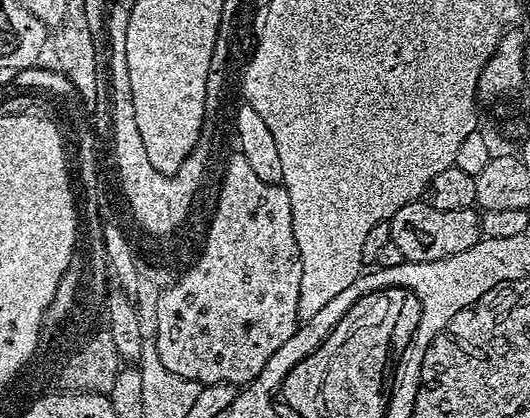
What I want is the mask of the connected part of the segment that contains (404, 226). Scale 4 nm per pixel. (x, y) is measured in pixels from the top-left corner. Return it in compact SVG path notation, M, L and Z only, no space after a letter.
M424 199L407 202L407 206L399 206L395 214L388 219L390 238L399 246L403 258L410 264L419 262L439 262L443 258L451 258L455 254L463 254L463 250L471 250L482 240L481 217L476 207L463 210L435 210L435 206L425 203Z

